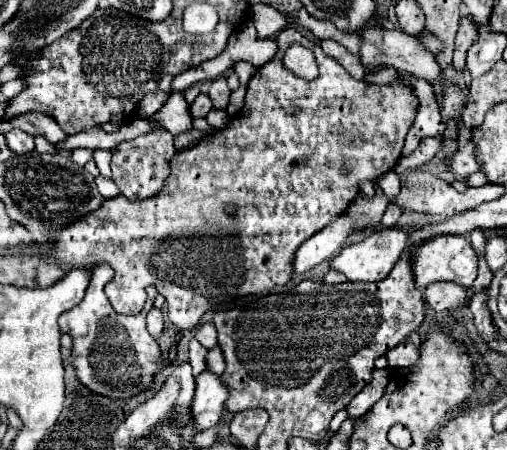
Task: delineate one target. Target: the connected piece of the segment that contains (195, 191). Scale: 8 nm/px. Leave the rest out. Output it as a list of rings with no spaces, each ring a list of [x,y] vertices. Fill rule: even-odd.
[[[293,27],[283,29],[279,33],[279,37],[277,37],[277,43],[279,43],[277,55],[269,63],[259,67],[255,71],[253,79],[249,81],[247,103],[241,107],[241,111],[235,117],[231,117],[231,121],[223,129],[219,129],[219,131],[215,129],[215,131],[207,133],[195,147],[175,153],[175,159],[171,159],[171,173],[167,177],[167,185],[159,191],[159,195],[155,195],[151,199],[145,199],[145,201],[133,201],[133,203],[127,201],[123,195],[119,195],[115,199],[107,199],[103,203],[103,207],[99,207],[99,211],[93,211],[93,215],[85,215],[77,223],[71,223],[71,225],[63,227],[63,231],[59,231],[59,241],[55,243],[55,249],[51,251],[51,255],[55,259],[59,259],[63,263],[69,263],[73,267],[85,267],[85,265],[93,267],[93,265],[99,265],[99,263],[109,263],[115,269],[115,279],[105,287],[105,291],[107,291],[107,297],[109,297],[109,301],[111,301],[111,305],[113,305],[113,309],[117,313],[137,315],[143,309],[145,287],[147,285],[155,285],[157,291],[167,299],[167,305],[169,305],[167,317],[169,317],[169,321],[181,331],[191,331],[191,329],[195,329],[199,325],[201,315],[205,311],[209,311],[211,307],[215,307],[215,305],[233,301],[237,297],[253,295],[253,293],[265,295],[265,293],[273,293],[273,291],[281,289],[293,277],[291,259],[293,259],[297,247],[303,241],[307,241],[311,235],[321,231],[325,225],[329,225],[335,217],[345,213],[349,203],[357,197],[361,181],[365,181],[365,179],[375,181],[381,175],[385,175],[387,171],[395,169],[395,165],[397,165],[397,161],[401,157],[401,151],[403,151],[405,135],[409,133],[409,129],[411,129],[411,125],[415,121],[417,109],[419,109],[419,97],[417,97],[417,93],[415,93],[413,85],[411,85],[413,77],[411,75],[403,75],[403,77],[397,77],[395,81],[391,81],[387,85],[369,85],[363,80],[353,79],[333,57],[323,53],[319,43],[303,37]],[[293,43],[299,43],[299,45],[303,45],[303,47],[313,51],[313,55],[317,59],[317,67],[319,67],[319,75],[313,81],[301,79],[299,75],[295,75],[295,73],[291,73],[291,71],[287,71],[283,67],[283,55],[285,55],[287,47],[293,45]],[[225,203],[235,203],[237,205],[237,213],[235,215],[227,215],[225,213]]]

